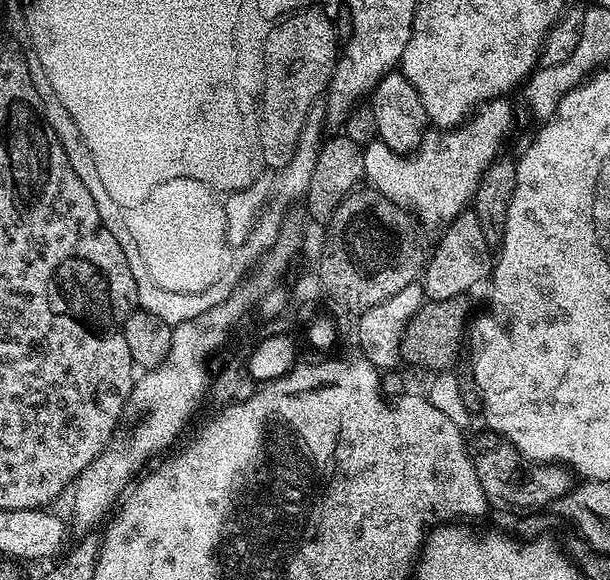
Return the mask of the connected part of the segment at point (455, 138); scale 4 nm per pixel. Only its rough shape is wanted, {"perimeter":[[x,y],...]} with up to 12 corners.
{"perimeter":[[505,97],[410,155],[364,144],[364,182],[418,220],[472,204],[513,131]]}

